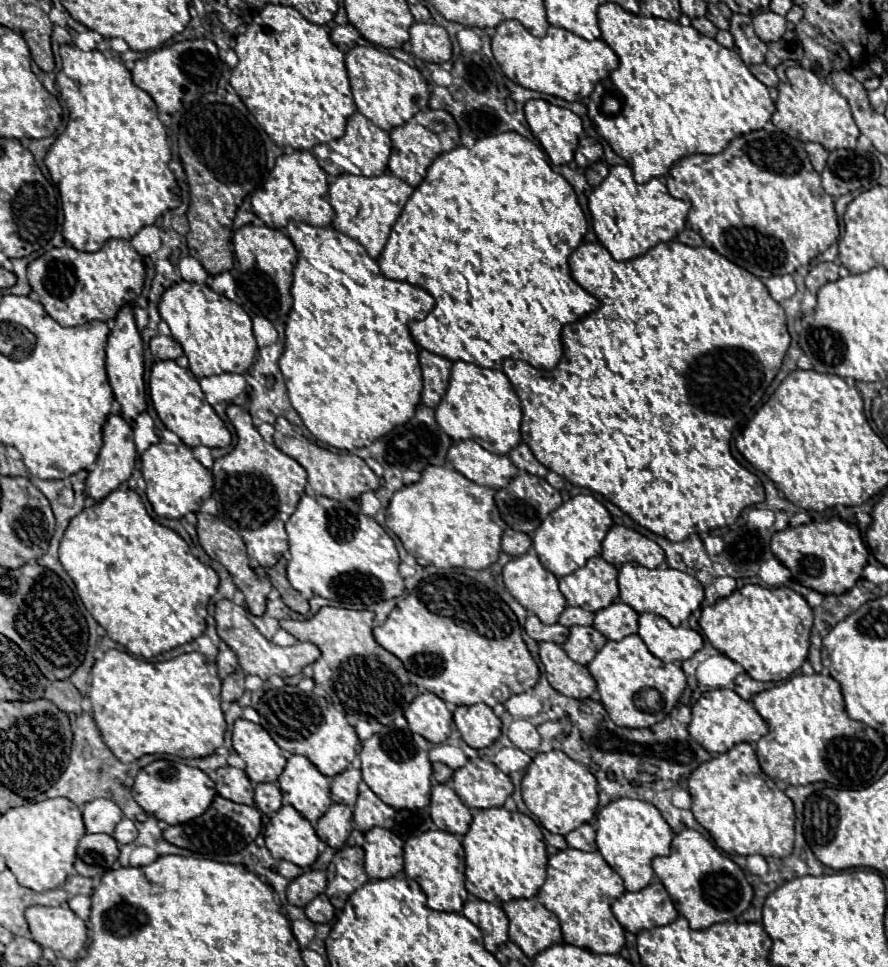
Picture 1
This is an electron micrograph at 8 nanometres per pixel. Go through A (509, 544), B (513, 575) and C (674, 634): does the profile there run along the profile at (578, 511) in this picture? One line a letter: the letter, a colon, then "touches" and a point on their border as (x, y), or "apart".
A: touches (531, 543)
B: touches (544, 565)
C: apart

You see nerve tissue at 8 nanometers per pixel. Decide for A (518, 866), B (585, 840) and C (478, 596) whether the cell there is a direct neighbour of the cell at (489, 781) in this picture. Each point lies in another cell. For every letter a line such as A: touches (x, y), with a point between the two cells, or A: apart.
A: touches (488, 807)
B: apart
C: apart

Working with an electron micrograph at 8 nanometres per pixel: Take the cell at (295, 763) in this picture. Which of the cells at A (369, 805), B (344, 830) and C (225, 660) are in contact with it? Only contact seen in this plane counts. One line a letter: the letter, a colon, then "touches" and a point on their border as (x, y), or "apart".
A: apart
B: touches (324, 813)
C: apart

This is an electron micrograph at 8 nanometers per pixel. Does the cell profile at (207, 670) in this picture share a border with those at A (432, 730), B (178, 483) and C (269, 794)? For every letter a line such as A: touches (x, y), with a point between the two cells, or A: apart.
A: apart
B: apart
C: apart

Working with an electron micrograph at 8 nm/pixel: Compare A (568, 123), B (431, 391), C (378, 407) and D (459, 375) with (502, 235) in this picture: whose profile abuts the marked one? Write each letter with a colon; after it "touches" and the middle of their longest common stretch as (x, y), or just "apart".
A: touches (546, 154)
B: touches (437, 354)
C: touches (416, 286)
D: touches (477, 365)

